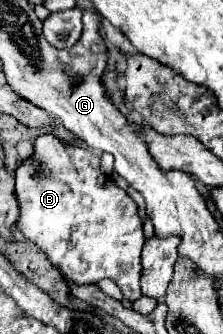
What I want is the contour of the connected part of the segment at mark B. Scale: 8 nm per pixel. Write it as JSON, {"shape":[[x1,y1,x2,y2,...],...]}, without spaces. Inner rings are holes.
{"shape":[[52,133,38,135,34,139,34,153,22,161,16,169,16,199,20,215,16,219,16,229,48,257,48,261,64,275,66,281,76,285,96,283,104,277,112,279,124,293,128,301,142,297,140,293,140,251,146,243,142,235,142,219,138,215,136,203,122,191,112,179,104,179,100,171,100,157,90,149,78,147,74,143,60,141]]}

